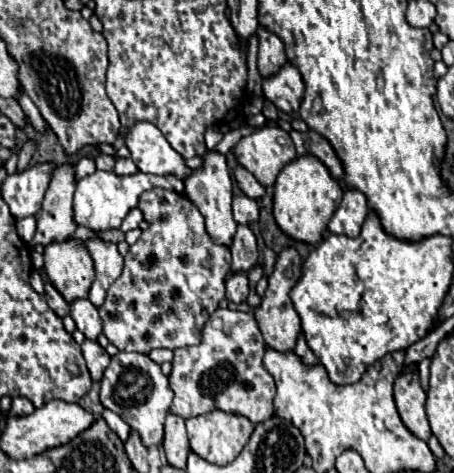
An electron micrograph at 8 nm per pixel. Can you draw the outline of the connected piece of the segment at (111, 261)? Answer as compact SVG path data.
M93 238L93 240L85 240L87 244L87 250L95 262L95 282L89 290L89 300L95 304L95 306L101 306L103 300L105 300L105 292L107 288L121 276L121 270L123 270L123 258L121 254L117 252L117 246L115 244L109 244L109 242L103 242L99 238Z

